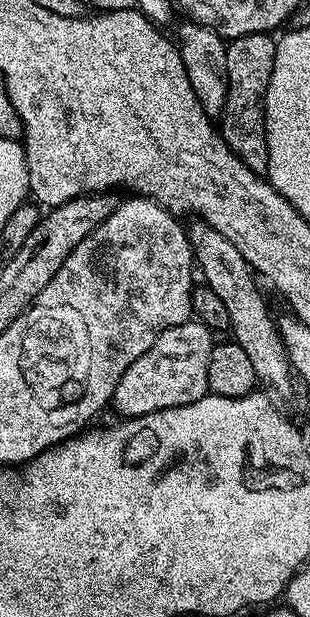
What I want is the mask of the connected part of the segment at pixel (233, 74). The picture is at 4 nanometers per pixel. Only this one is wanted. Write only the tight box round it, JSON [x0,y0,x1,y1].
[218,33,276,175]

